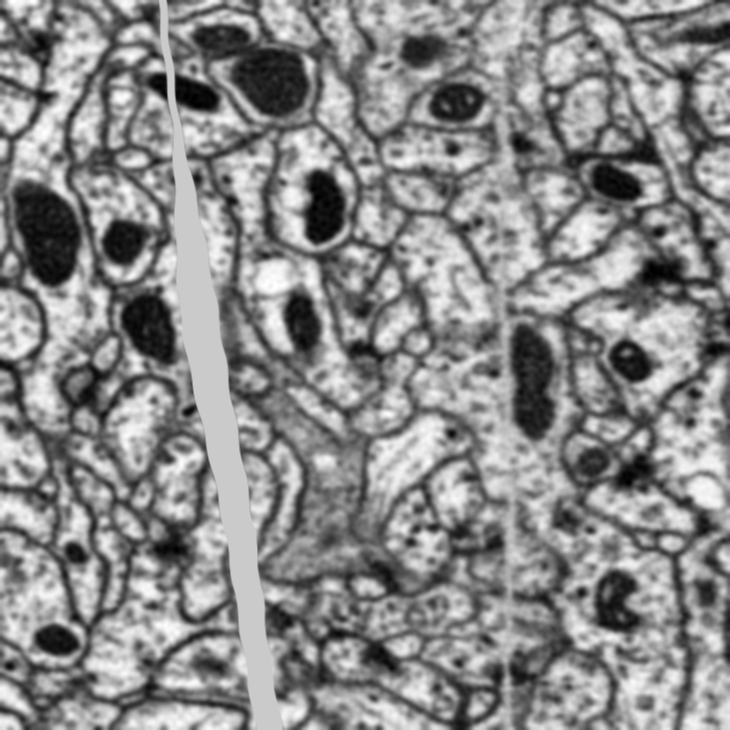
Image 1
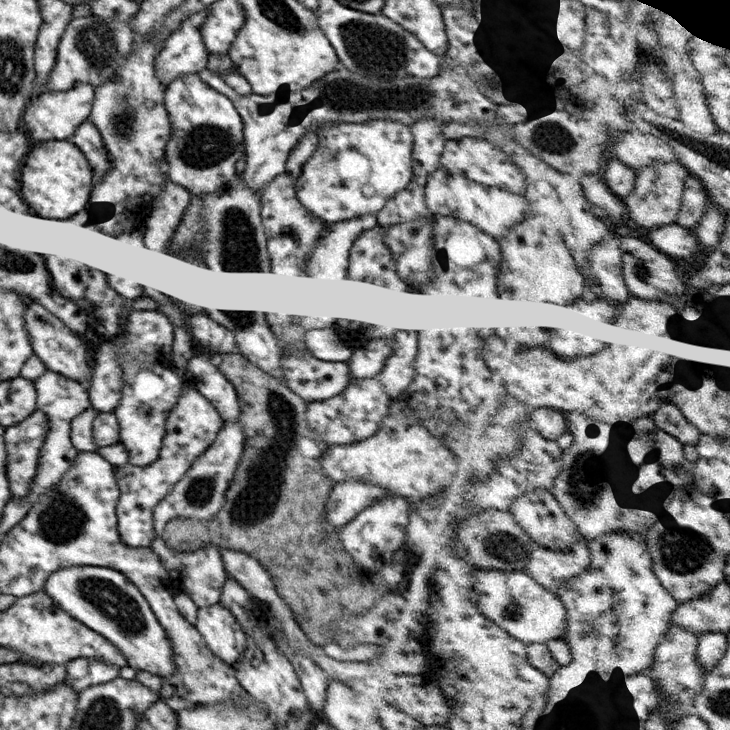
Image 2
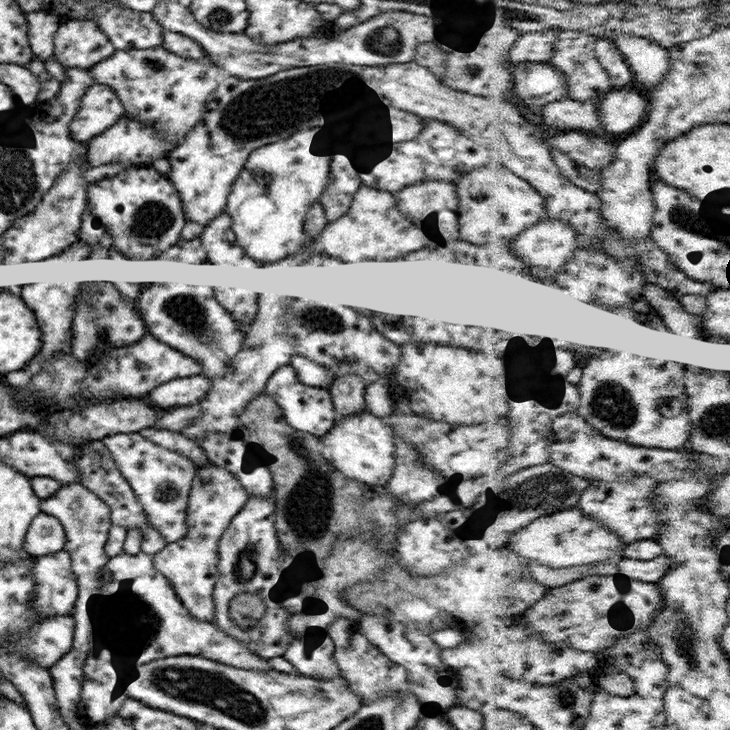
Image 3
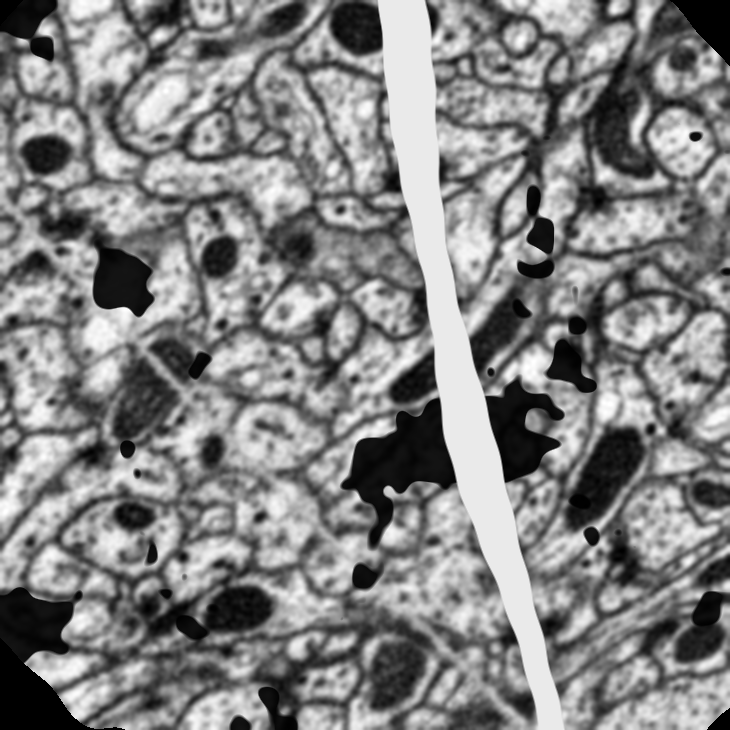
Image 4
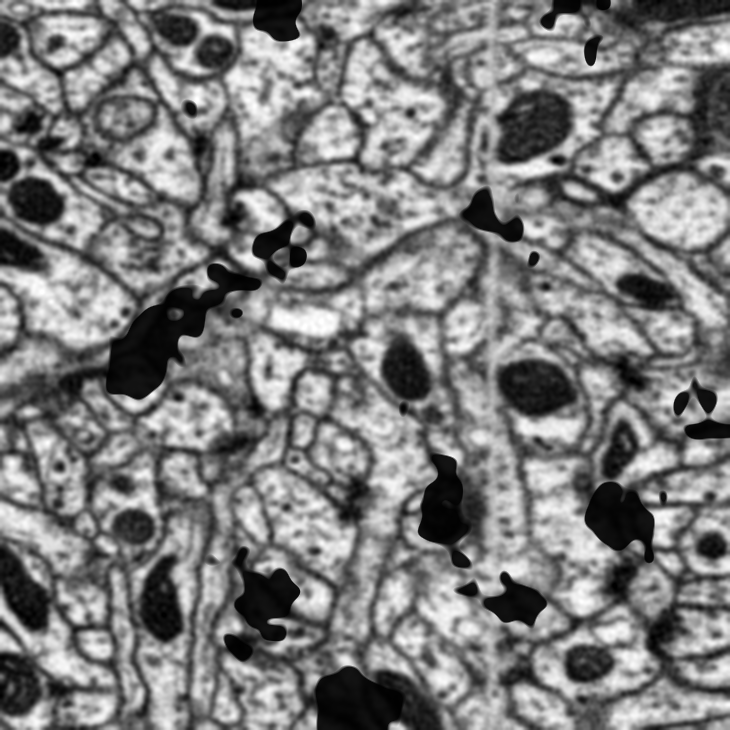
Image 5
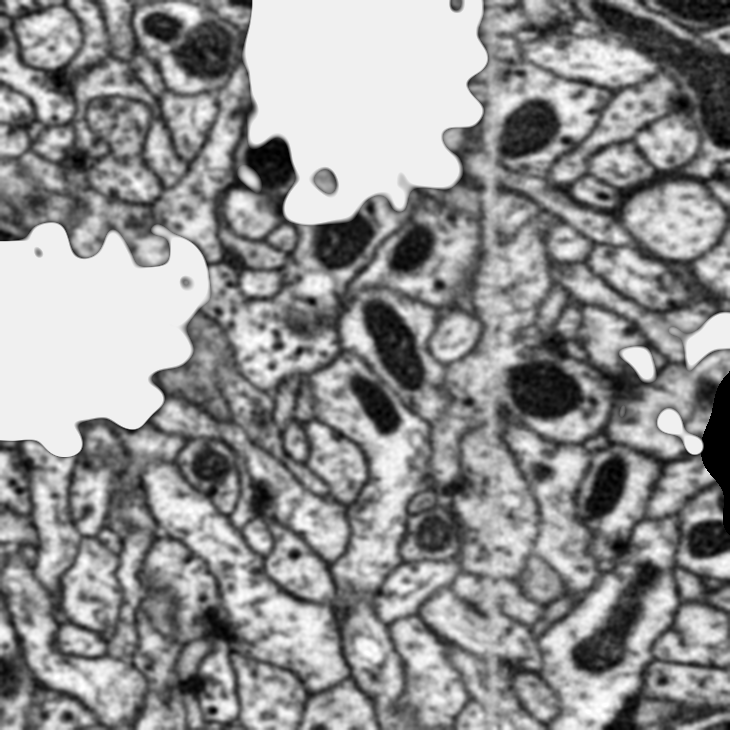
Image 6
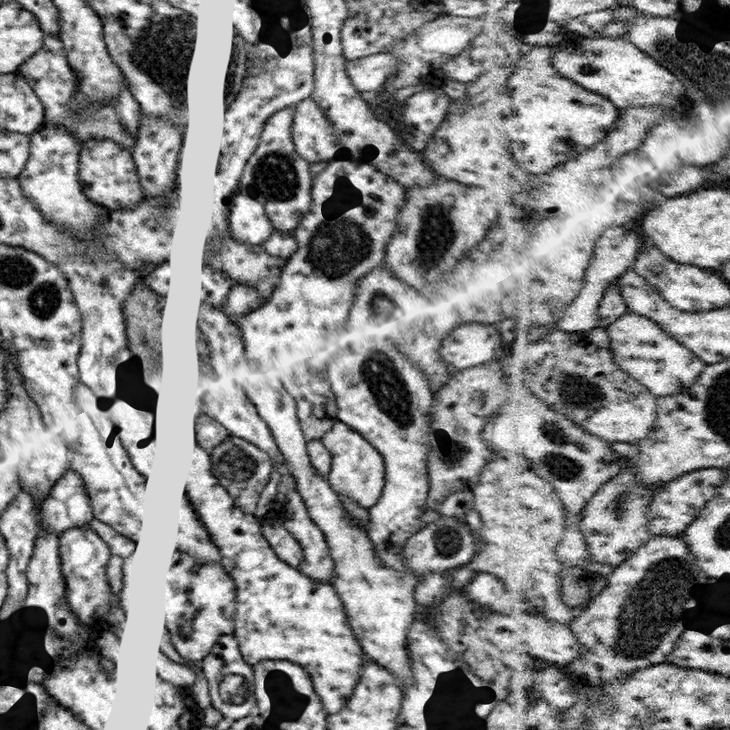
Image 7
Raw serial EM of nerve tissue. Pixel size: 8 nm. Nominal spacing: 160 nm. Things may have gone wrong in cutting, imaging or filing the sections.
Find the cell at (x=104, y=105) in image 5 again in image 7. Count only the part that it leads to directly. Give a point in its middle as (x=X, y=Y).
(x=108, y=175)

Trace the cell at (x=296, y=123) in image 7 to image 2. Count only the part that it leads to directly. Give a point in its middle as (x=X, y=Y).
(x=478, y=160)

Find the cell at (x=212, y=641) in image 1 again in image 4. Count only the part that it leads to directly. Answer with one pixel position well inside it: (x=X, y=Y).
(x=197, y=69)

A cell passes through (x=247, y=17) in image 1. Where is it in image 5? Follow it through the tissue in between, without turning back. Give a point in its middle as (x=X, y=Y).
(x=195, y=44)

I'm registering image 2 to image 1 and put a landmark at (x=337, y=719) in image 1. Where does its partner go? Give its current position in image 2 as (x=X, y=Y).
(x=192, y=695)

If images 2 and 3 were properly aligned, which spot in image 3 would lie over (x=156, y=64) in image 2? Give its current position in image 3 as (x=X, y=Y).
(x=64, y=170)

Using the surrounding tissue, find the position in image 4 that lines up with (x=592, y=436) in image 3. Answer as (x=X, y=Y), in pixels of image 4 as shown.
(x=138, y=488)

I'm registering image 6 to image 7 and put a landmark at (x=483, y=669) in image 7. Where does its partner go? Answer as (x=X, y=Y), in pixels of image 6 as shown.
(x=455, y=670)

